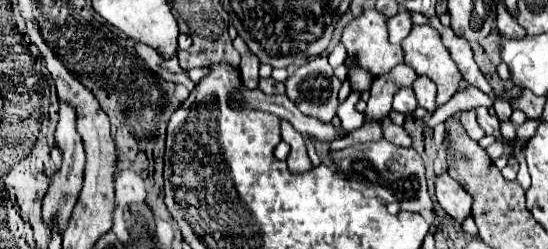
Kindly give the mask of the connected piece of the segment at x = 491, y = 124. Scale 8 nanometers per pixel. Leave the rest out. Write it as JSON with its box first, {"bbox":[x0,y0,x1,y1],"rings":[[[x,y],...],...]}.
{"bbox":[474,107,504,141],"rings":[[[474,107],[474,111],[476,111],[478,125],[480,125],[486,133],[496,135],[496,139],[498,139],[498,141],[504,141],[504,139],[502,139],[502,135],[500,135],[500,123],[498,123],[498,119],[496,119],[496,117],[492,117],[492,115],[488,113],[488,109],[486,109],[486,107]]]}

